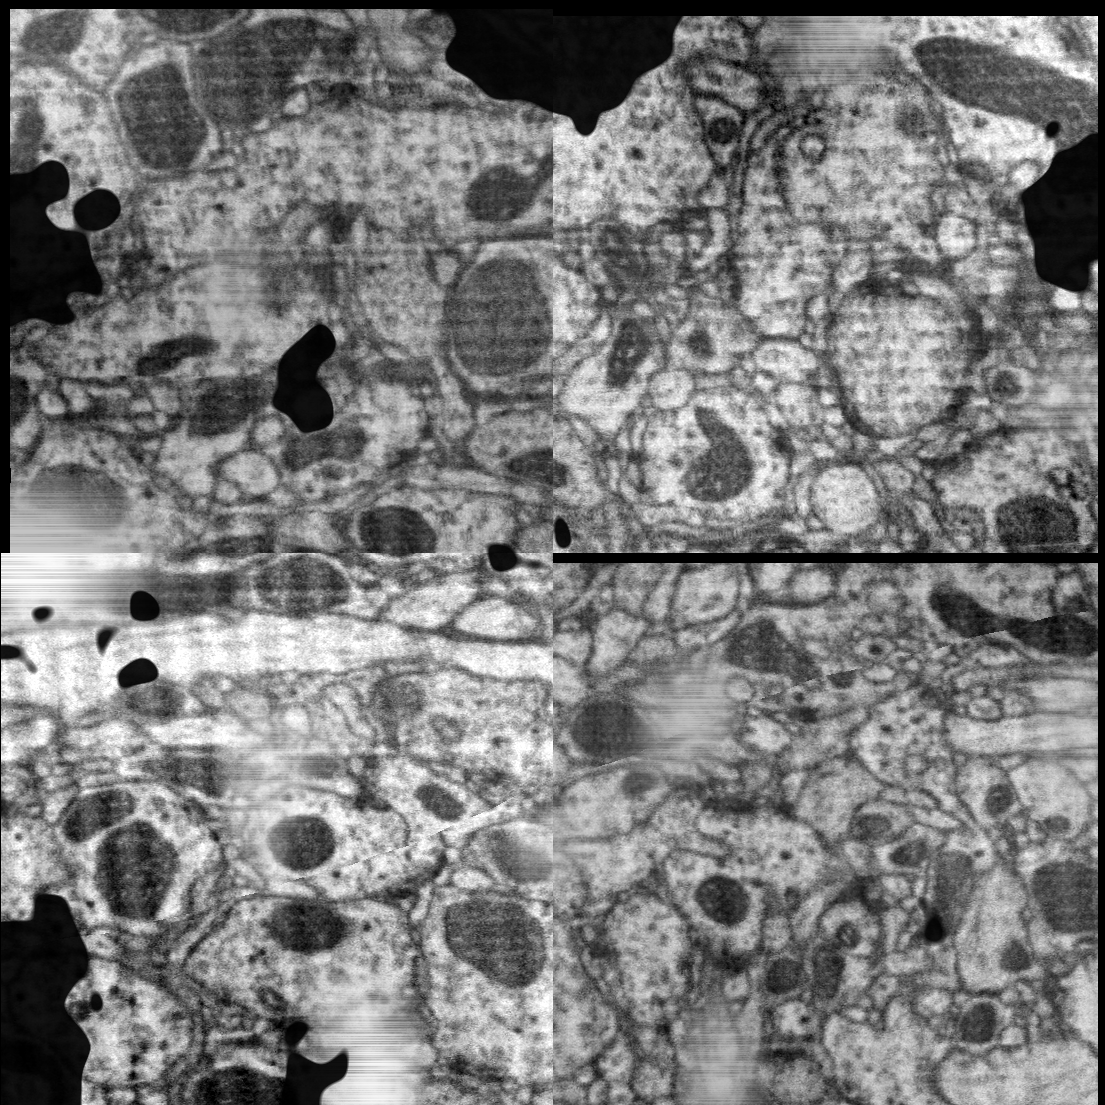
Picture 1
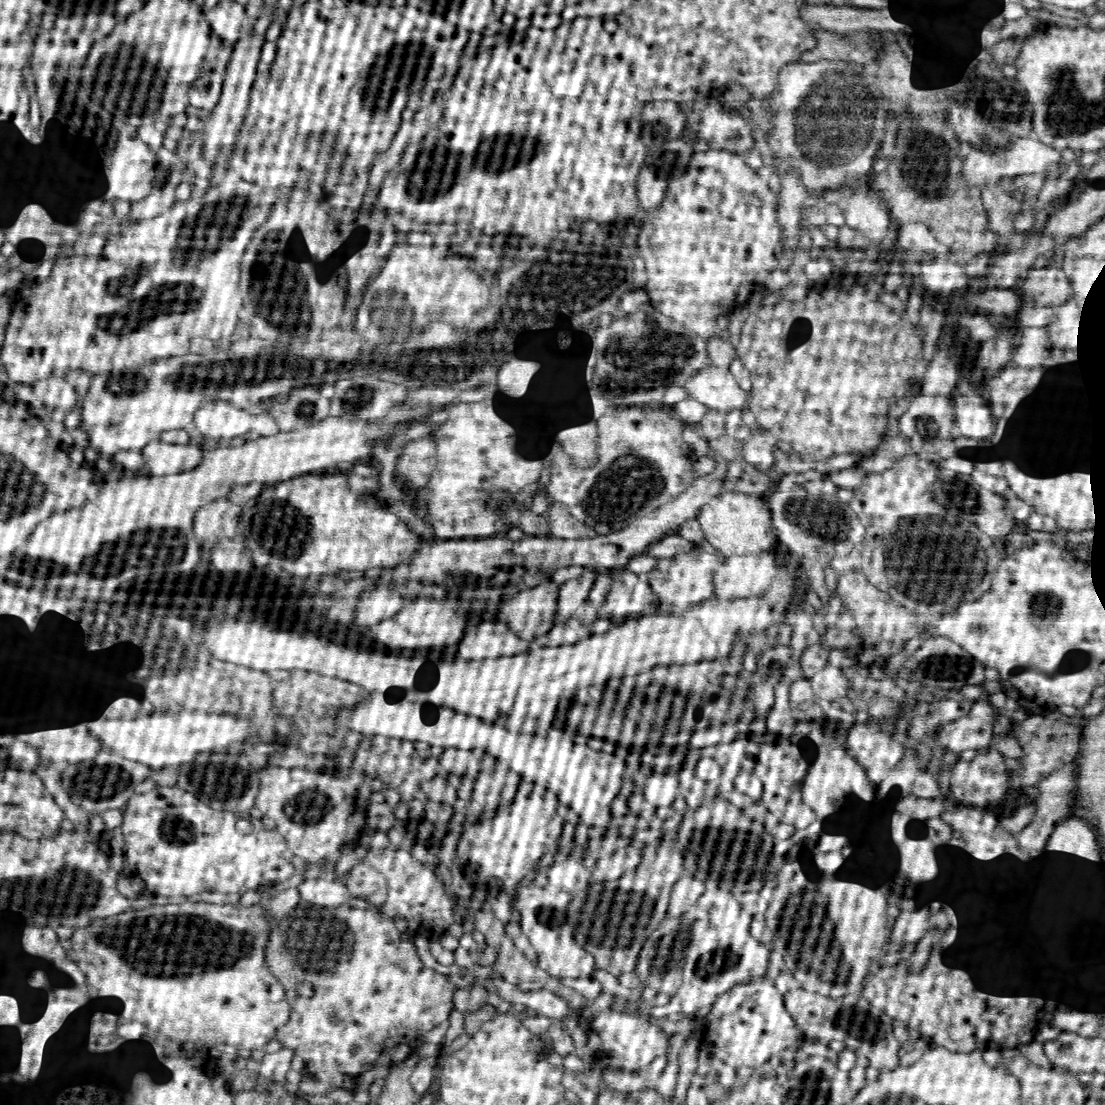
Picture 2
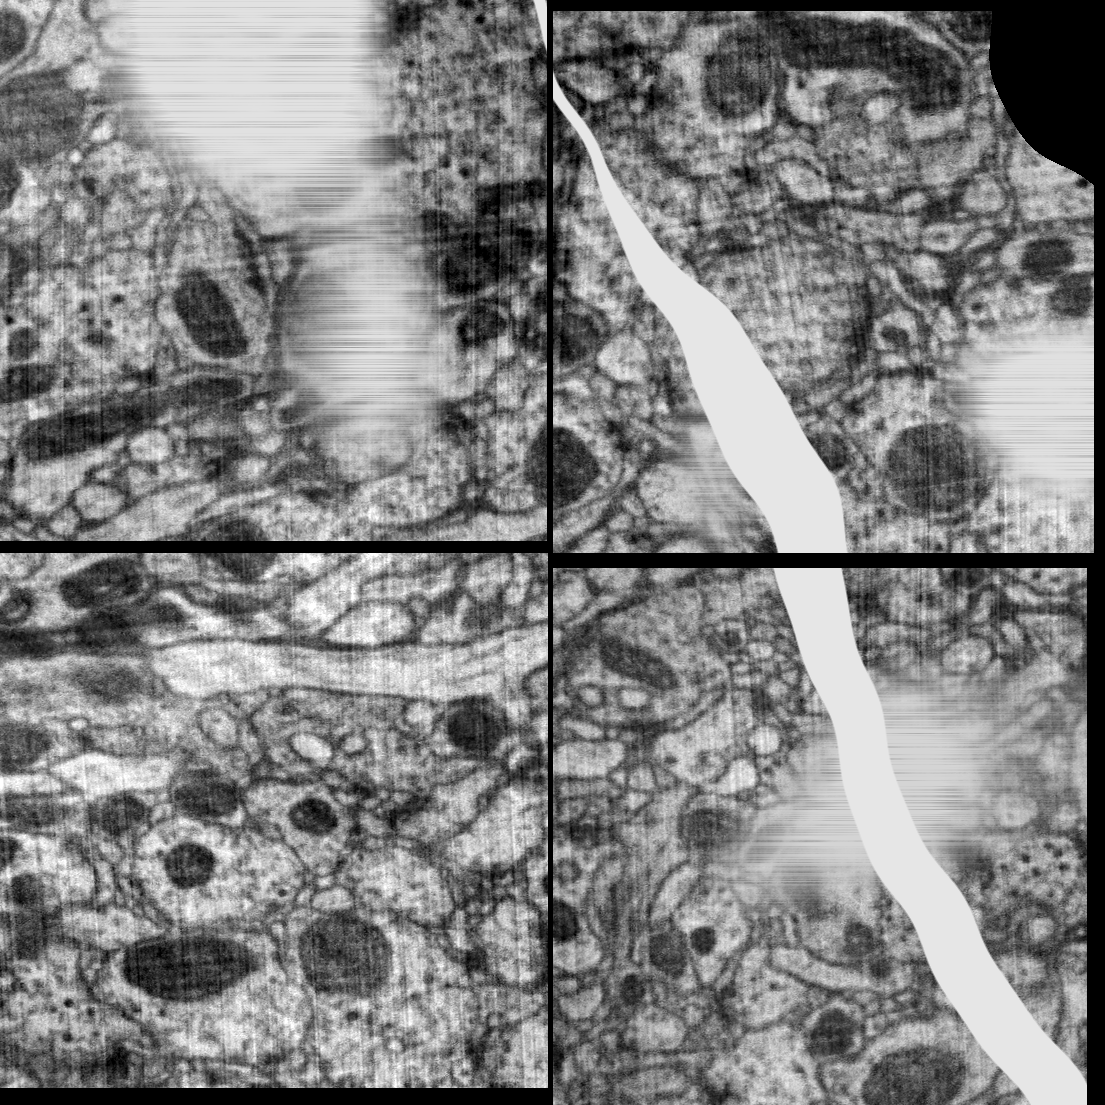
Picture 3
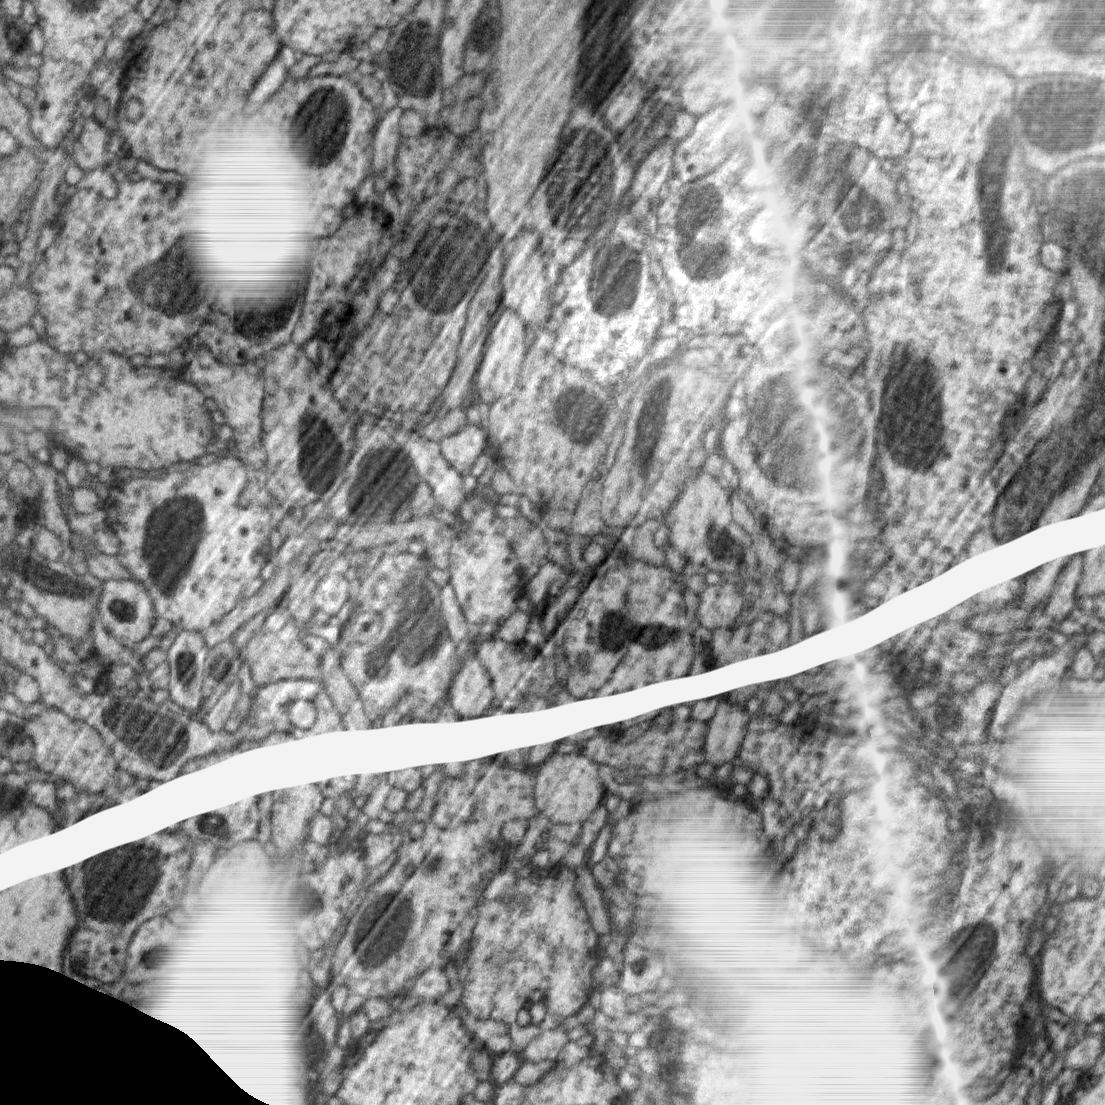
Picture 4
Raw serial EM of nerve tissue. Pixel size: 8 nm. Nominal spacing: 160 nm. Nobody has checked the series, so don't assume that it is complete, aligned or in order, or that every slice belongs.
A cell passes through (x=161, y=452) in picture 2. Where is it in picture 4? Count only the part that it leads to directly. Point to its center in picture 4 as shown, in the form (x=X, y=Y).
(x=719, y=128)

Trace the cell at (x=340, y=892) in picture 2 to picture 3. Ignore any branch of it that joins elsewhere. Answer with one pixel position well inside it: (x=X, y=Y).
(x=335, y=899)

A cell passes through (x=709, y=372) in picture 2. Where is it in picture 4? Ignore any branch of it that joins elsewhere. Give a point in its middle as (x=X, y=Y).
(x=728, y=725)

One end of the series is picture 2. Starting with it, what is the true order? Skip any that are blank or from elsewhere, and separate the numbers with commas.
2, 3, 1, 4

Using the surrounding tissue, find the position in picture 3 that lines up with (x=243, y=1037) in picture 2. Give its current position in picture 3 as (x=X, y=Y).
(x=286, y=1045)

